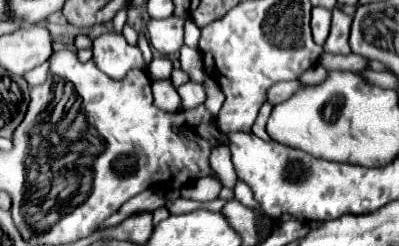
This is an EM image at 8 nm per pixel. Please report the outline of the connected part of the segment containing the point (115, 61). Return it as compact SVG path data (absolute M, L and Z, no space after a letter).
M104 33L94 39L92 61L112 79L122 79L132 69L144 69L144 59L138 47L126 43L122 35Z

